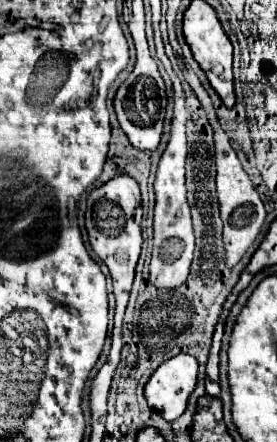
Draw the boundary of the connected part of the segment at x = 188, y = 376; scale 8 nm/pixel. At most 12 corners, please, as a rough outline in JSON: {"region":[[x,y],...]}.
{"region":[[192,355],[164,361],[144,397],[166,421],[178,419],[196,387]]}

